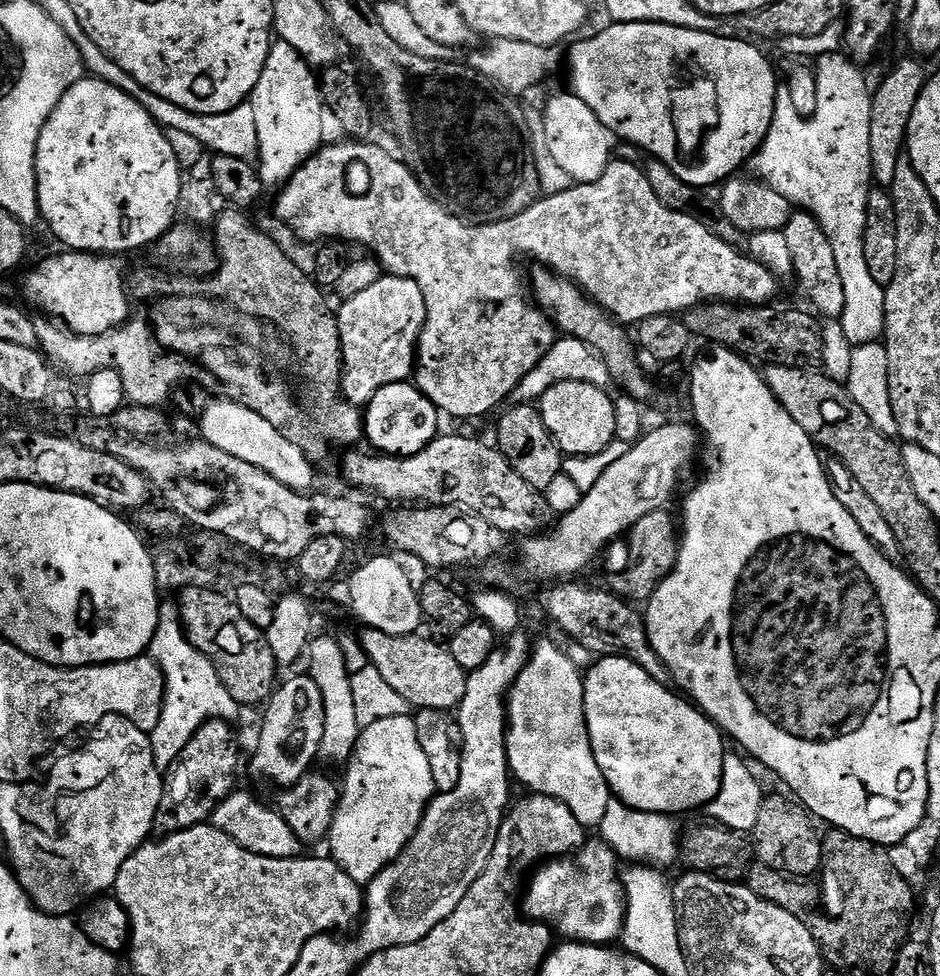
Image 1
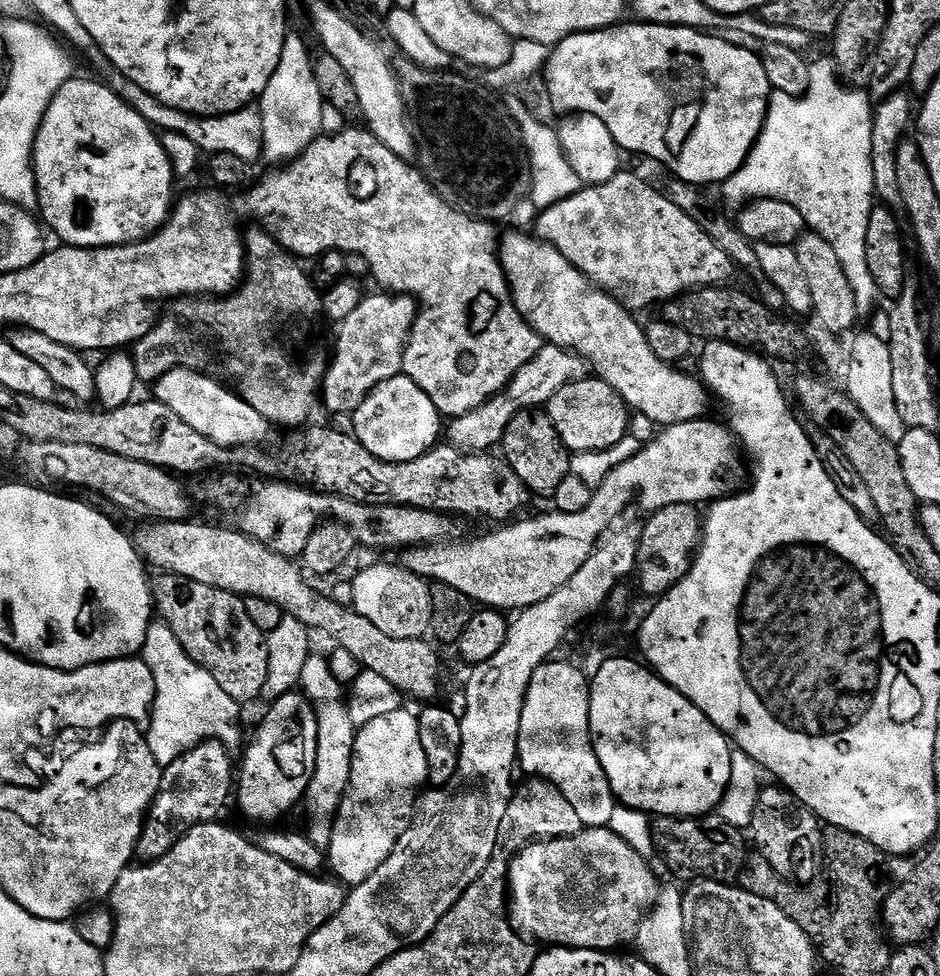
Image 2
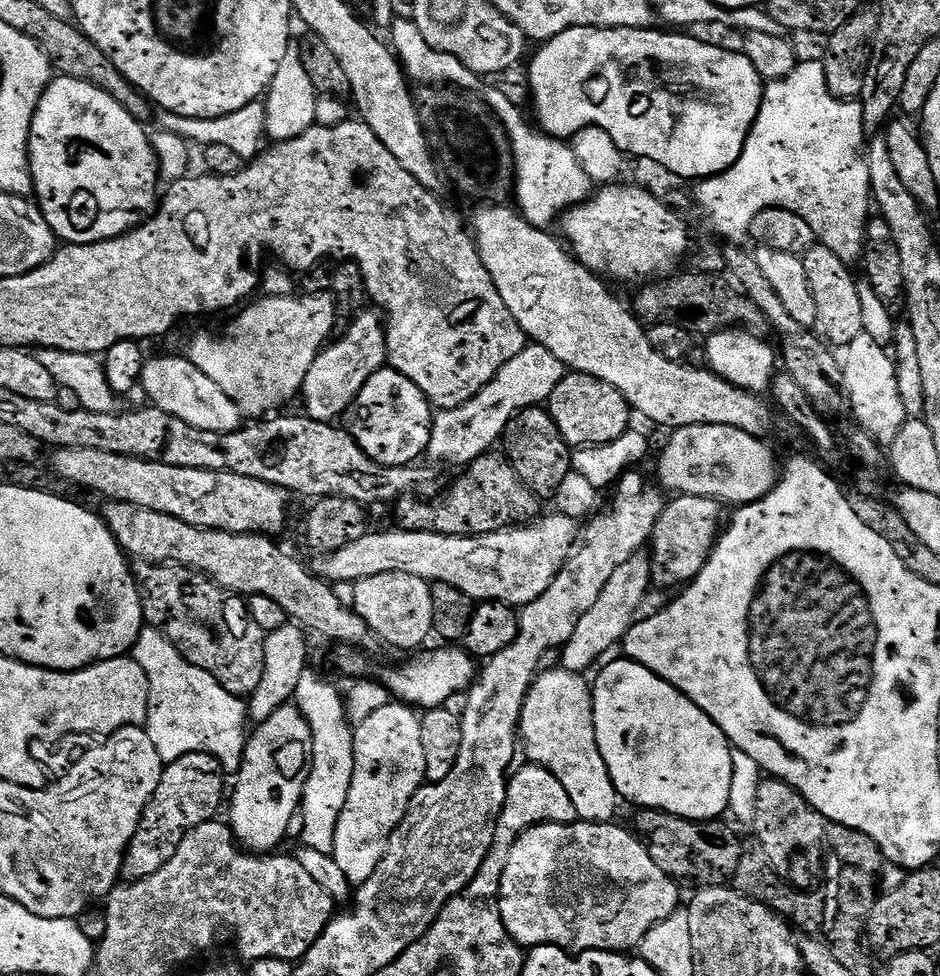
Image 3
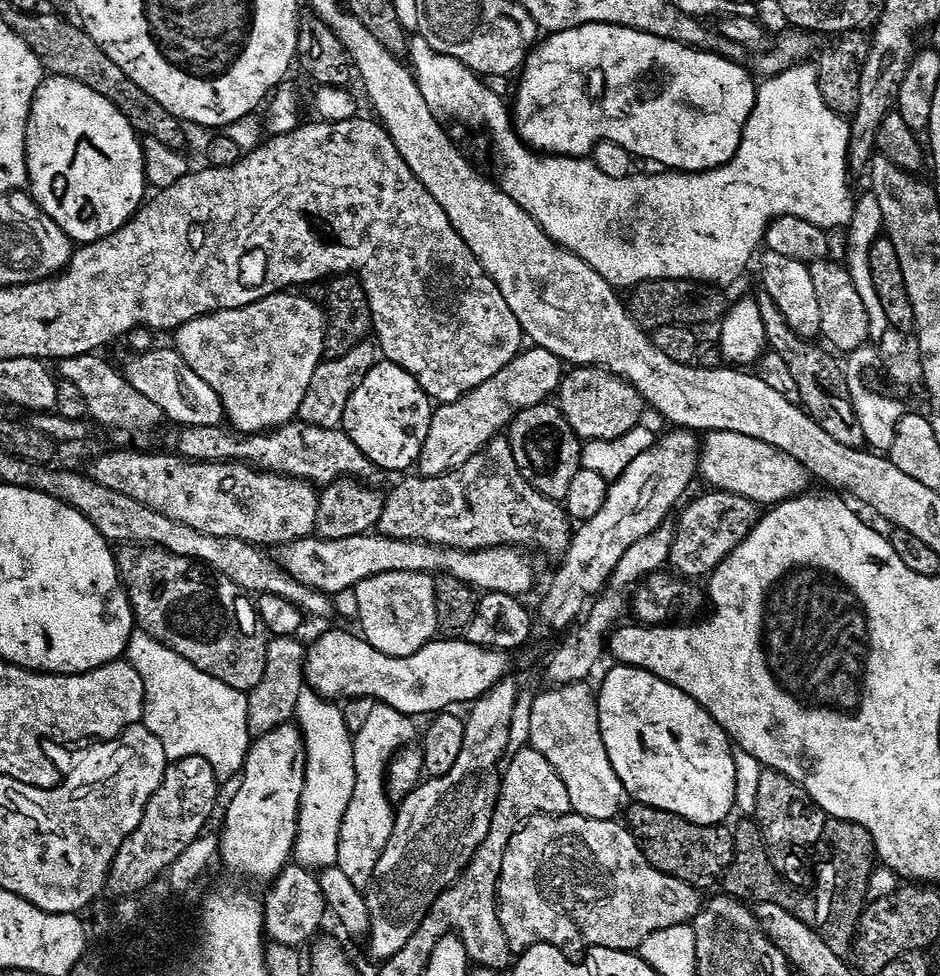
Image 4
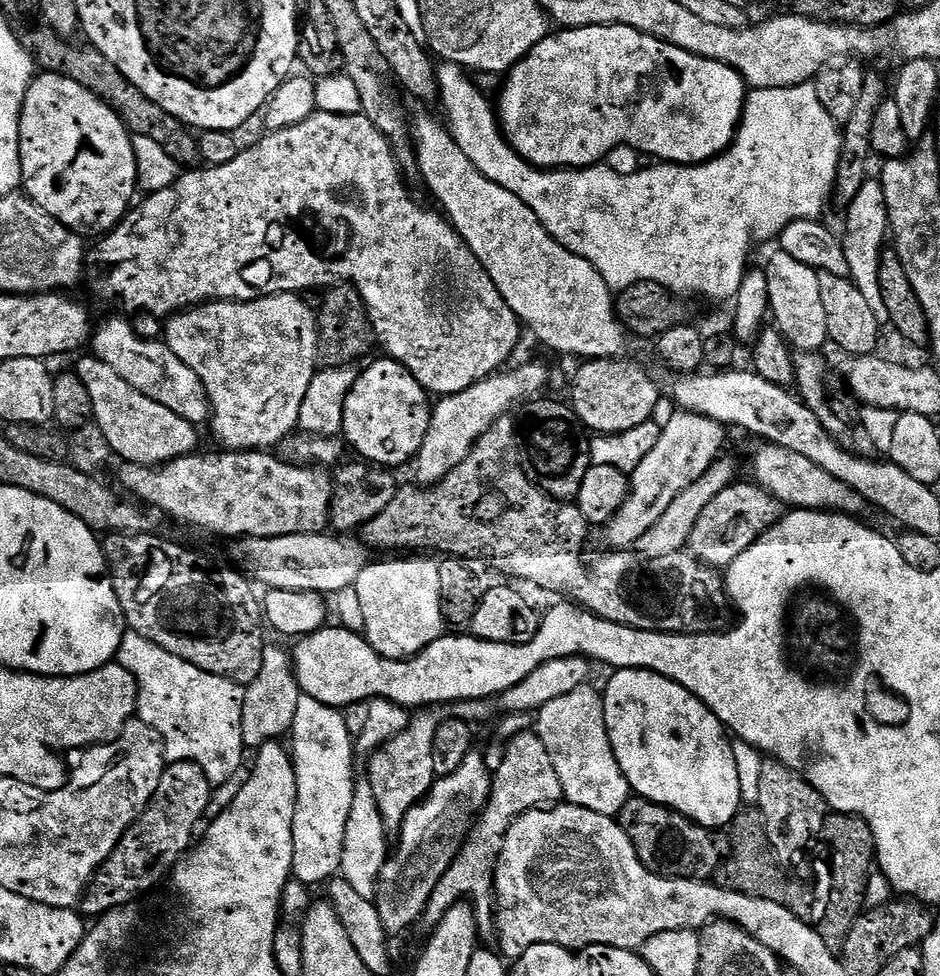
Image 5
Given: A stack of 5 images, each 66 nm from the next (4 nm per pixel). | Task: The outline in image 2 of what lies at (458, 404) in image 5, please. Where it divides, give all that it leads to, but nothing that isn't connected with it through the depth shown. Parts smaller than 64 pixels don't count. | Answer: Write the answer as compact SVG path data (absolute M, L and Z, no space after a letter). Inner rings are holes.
M545 343L540 353L530 363L522 366L518 374L503 392L499 392L492 400L487 400L482 406L470 410L470 414L462 414L447 425L446 440L461 452L487 453L492 447L499 445L504 438L506 426L518 413L527 408L544 408L554 398L562 386L575 380L586 380L590 376L590 365L576 352L569 352L559 346Z

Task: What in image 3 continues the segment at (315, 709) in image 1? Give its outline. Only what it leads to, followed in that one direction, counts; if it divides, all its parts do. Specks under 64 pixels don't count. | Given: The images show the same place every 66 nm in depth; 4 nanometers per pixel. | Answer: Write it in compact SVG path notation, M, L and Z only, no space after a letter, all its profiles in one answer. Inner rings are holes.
M295 703L284 704L274 712L270 718L259 721L257 732L249 735L244 746L244 762L235 777L236 793L231 793L232 820L230 827L233 836L247 851L253 854L272 854L288 836L288 831L293 831L294 821L300 811L300 800L304 796L306 778L312 769L312 755L314 754L314 734L310 730L310 722Z

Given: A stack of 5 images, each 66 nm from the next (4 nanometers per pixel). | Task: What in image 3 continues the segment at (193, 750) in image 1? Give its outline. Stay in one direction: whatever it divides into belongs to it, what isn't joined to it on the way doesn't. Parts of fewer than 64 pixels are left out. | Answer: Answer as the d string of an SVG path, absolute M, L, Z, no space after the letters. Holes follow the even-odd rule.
M205 752L186 754L165 767L158 782L158 790L154 790L124 856L122 876L125 881L141 880L150 878L150 874L158 874L158 870L162 870L162 866L166 866L166 862L178 854L182 838L186 838L186 834L199 824L217 815L220 803L226 800L224 779L226 773L223 766Z

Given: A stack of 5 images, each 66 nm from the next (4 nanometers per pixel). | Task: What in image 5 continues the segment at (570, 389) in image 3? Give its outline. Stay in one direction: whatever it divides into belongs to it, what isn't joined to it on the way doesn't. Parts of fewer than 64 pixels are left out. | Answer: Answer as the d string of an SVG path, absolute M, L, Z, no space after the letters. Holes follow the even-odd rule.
M628 358L589 359L580 365L572 380L570 407L575 419L585 429L588 427L592 434L618 436L621 432L649 423L655 417L652 415L656 412L660 392L655 382L638 365L631 364Z

